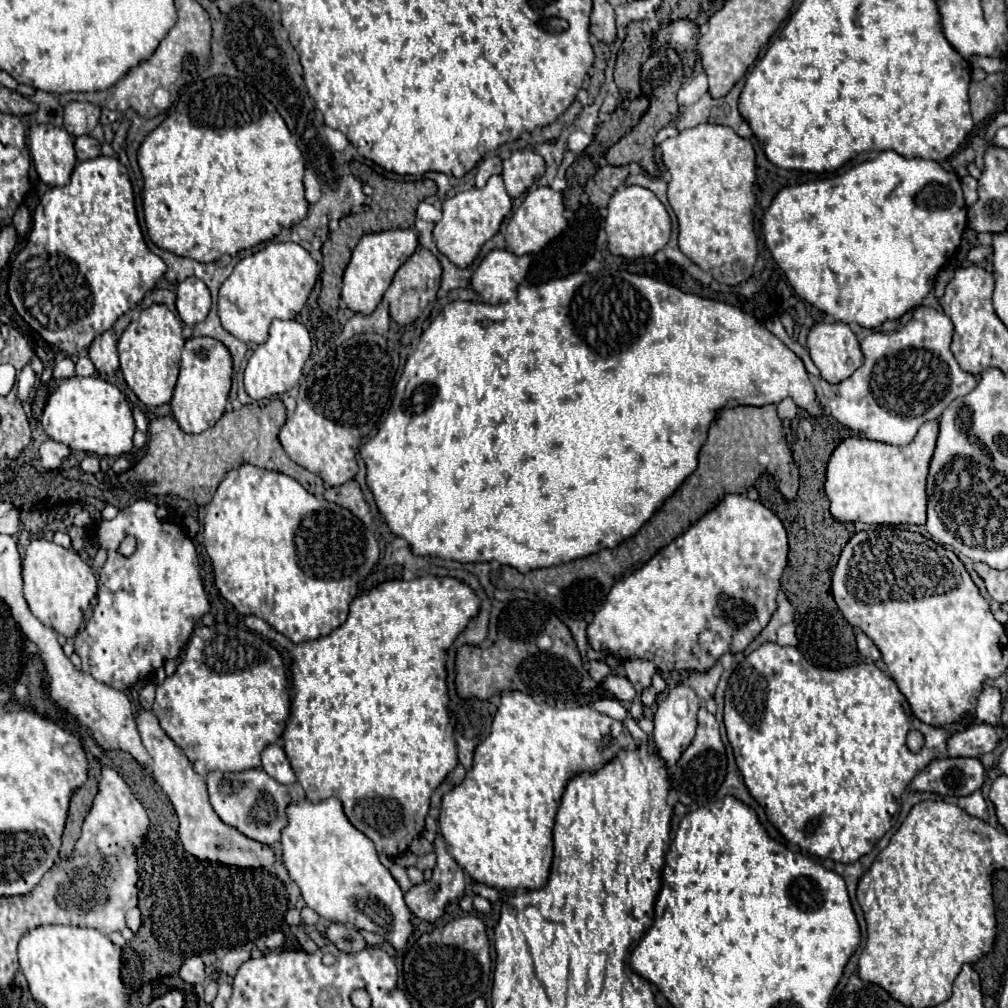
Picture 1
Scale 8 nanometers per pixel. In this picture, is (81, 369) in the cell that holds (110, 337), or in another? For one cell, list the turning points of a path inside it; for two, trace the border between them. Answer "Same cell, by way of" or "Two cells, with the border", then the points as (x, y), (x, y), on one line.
Two cells, with the border (86, 352), (87, 356), (90, 357), (90, 359), (92, 360), (92, 363), (94, 363), (94, 367), (97, 369), (96, 375)

